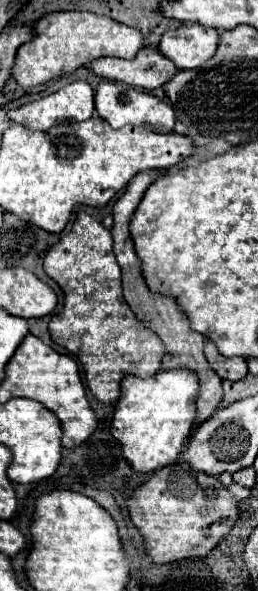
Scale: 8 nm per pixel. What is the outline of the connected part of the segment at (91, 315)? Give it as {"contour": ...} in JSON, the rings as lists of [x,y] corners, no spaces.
{"contour":[[[79,212],[71,232],[47,252],[45,272],[65,294],[63,310],[49,322],[49,332],[53,332],[51,338],[77,356],[85,368],[87,386],[99,402],[117,400],[123,376],[137,374],[147,378],[163,368],[163,342],[135,318],[125,302],[111,232],[99,220],[87,212]]]}

